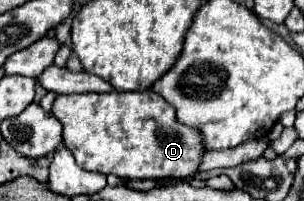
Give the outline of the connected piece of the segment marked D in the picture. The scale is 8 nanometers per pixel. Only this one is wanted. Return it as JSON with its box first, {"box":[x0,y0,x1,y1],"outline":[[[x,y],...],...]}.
{"box":[51,91,205,179],"outline":[[[133,91],[133,93],[79,93],[79,95],[57,95],[51,113],[63,125],[63,143],[73,153],[79,167],[87,171],[99,171],[103,175],[117,175],[121,179],[179,179],[193,175],[205,153],[199,131],[175,123],[173,107],[161,99],[155,91]]]}

